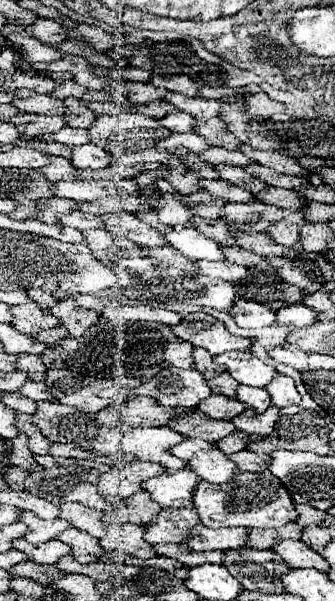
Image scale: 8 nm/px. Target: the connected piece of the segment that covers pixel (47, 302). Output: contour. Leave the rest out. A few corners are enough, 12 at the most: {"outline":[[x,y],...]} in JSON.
{"outline":[[28,289],[28,299],[44,311],[58,303],[42,289]]}

